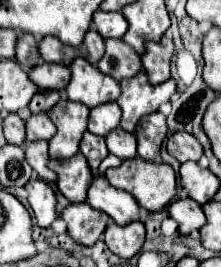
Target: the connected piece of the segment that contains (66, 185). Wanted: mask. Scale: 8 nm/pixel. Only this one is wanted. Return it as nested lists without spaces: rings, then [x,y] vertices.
[[[76,153],[70,159],[54,159],[50,161],[50,169],[58,175],[56,187],[70,203],[82,203],[84,191],[92,181],[92,171],[84,159],[84,155]]]

